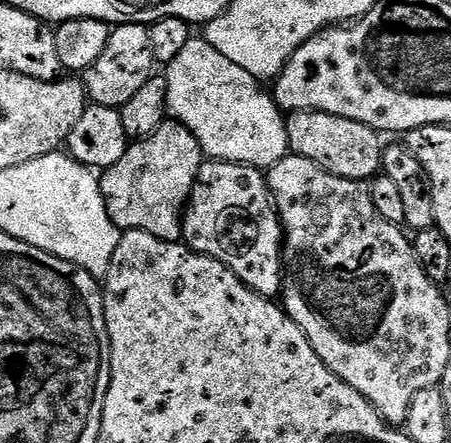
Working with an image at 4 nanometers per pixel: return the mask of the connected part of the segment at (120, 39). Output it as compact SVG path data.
M121 23L112 27L110 41L106 41L106 49L102 49L102 57L94 61L88 70L83 72L84 90L91 102L97 107L119 108L150 81L158 64L154 57L154 49L150 49L150 33L142 23Z

